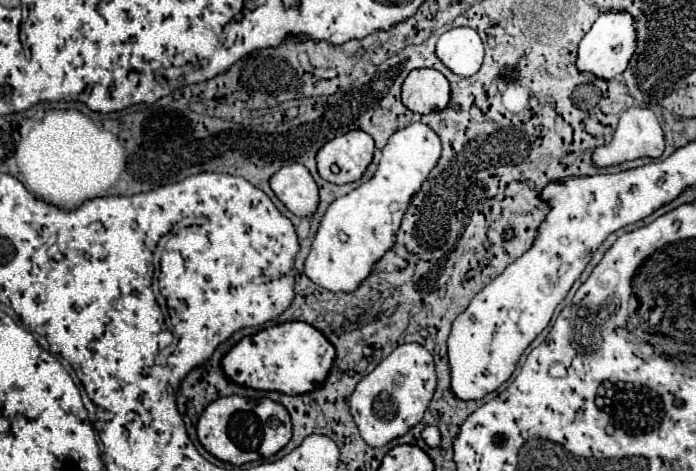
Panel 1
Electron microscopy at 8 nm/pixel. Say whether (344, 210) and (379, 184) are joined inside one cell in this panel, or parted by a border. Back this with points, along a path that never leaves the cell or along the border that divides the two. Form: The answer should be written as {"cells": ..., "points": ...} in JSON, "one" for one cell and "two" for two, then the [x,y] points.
{"cells":"one","points":[[361,204]]}

